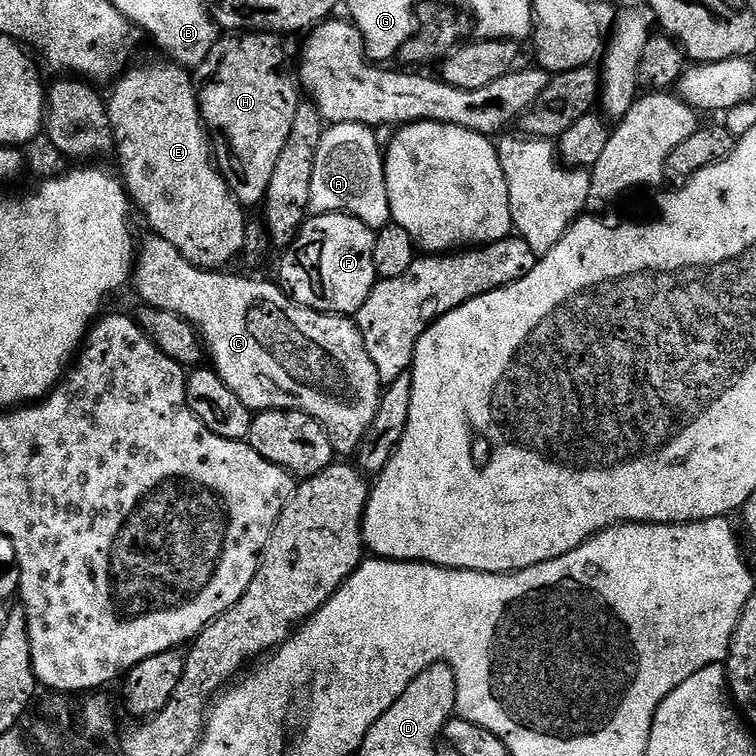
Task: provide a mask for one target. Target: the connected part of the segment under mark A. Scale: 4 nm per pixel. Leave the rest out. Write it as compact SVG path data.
M338 123L329 125L319 142L315 154L314 172L311 175L309 211L313 215L342 212L358 217L373 230L384 228L391 223L389 194L385 186L383 151L378 150L378 140L369 125L360 123Z

